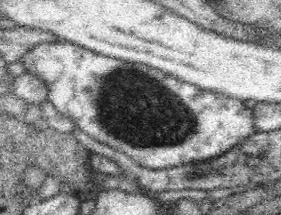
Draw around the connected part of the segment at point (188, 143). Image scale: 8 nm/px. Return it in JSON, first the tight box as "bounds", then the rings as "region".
{"bounds":[19,38,257,169],"region":[[[57,38],[54,42],[36,43],[22,55],[19,63],[23,66],[25,73],[35,78],[39,78],[40,81],[44,83],[46,99],[50,101],[51,105],[53,105],[57,113],[59,113],[61,120],[68,119],[74,124],[75,128],[81,129],[81,131],[87,133],[87,135],[95,139],[95,141],[109,145],[109,147],[115,148],[115,150],[119,150],[121,153],[126,153],[133,161],[135,161],[135,163],[142,165],[143,167],[148,167],[149,169],[167,169],[168,167],[175,167],[184,164],[185,162],[206,160],[210,157],[215,157],[221,152],[226,152],[227,149],[232,145],[235,145],[240,139],[247,138],[248,135],[257,132],[254,131],[252,124],[252,113],[250,112],[250,109],[243,106],[242,100],[233,99],[217,92],[199,89],[199,87],[191,85],[191,83],[185,83],[174,76],[166,75],[159,69],[149,68],[120,59],[113,59],[106,55],[101,55],[85,49],[80,45],[61,40],[60,38]]]}

